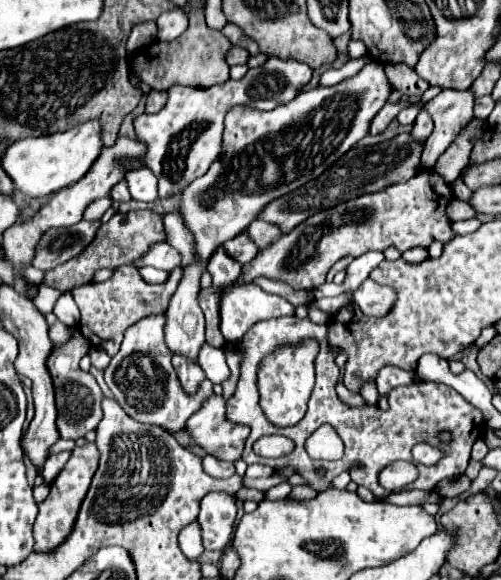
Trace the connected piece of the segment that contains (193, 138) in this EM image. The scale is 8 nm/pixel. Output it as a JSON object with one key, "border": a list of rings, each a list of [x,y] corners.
{"border":[[[274,56],[262,68],[250,68],[242,80],[226,80],[226,82],[210,86],[210,88],[190,88],[190,86],[180,86],[180,84],[170,86],[168,102],[160,112],[140,114],[134,120],[138,140],[148,144],[146,162],[148,164],[160,164],[160,198],[170,198],[174,194],[180,194],[190,182],[204,176],[214,160],[218,160],[218,156],[222,154],[224,116],[230,108],[234,108],[234,106],[276,108],[280,104],[290,102],[298,94],[298,90],[310,82],[310,78],[312,78],[312,68],[308,64],[302,64],[296,60],[280,60]]]}

